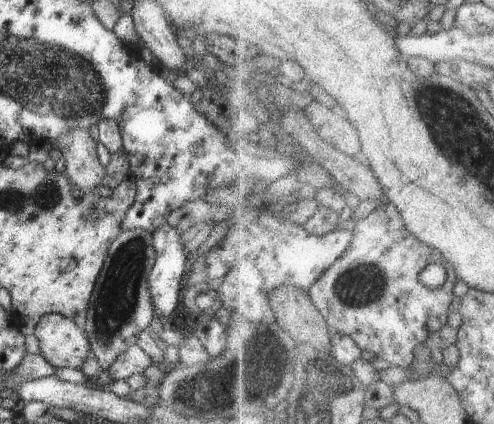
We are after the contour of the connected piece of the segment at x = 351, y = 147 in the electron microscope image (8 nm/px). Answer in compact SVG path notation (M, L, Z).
M316 101L308 106L306 112L322 138L346 154L362 157L360 131L342 111L330 109Z

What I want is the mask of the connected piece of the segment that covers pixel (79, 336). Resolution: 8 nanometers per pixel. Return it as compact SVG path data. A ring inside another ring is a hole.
M52 313L42 316L36 324L33 334L39 341L40 356L44 360L48 360L54 368L80 369L84 360L90 356L90 340L86 336L86 330L64 315Z

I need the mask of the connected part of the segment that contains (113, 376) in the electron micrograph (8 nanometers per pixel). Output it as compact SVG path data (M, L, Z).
M137 344L127 348L110 365L105 377L108 382L125 380L132 374L142 374L152 364L152 358L146 354Z

